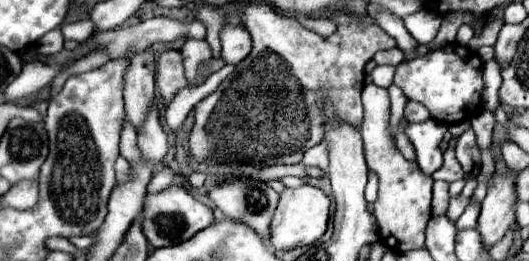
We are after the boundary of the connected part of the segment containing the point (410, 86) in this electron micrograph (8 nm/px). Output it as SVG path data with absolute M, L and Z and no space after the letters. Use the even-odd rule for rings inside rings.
M455 43L455 49L437 49L427 53L425 57L413 59L411 63L397 65L393 83L413 101L425 105L433 119L441 123L459 123L463 121L467 107L473 105L473 111L481 105L481 91L483 91L483 61L477 53L471 57L471 49Z

